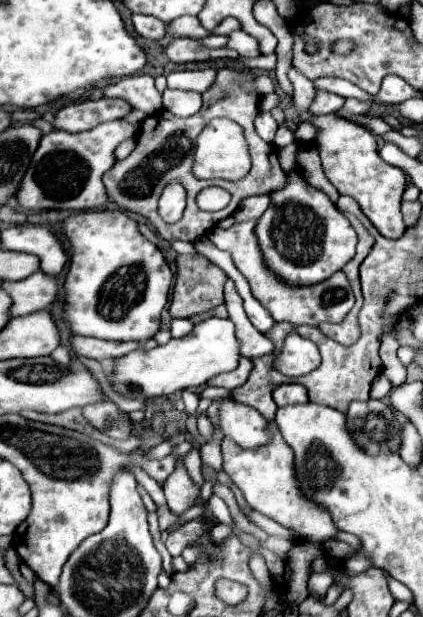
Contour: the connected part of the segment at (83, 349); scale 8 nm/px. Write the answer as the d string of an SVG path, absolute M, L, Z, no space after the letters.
M74 336L70 338L70 348L78 356L86 356L92 360L104 360L104 358L118 358L138 348L136 342L108 342L88 336Z

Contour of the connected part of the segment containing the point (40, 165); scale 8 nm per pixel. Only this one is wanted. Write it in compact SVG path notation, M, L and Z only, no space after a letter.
M124 120L104 122L86 132L64 132L54 130L42 136L40 146L32 154L28 172L20 182L16 200L24 210L98 210L108 206L108 196L102 184L102 174L116 162L114 148L126 140L134 138L136 126Z

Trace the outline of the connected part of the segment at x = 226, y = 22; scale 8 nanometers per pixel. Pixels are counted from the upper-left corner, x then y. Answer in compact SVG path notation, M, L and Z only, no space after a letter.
M224 18L224 20L212 30L212 34L228 34L228 32L232 32L232 30L238 30L238 28L240 28L238 20L234 20L234 18Z

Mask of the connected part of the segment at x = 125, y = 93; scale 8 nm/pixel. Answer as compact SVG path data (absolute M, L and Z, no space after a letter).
M126 76L118 84L110 84L104 90L104 96L122 98L126 100L134 110L140 110L144 114L154 114L162 110L162 94L154 88L152 76Z

